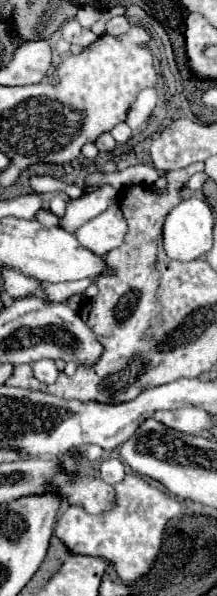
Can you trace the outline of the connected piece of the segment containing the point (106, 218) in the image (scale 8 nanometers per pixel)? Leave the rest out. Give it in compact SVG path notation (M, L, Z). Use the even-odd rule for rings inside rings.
M119 204L109 206L103 214L89 220L83 228L77 230L75 238L95 254L107 254L113 248L121 246L127 234L127 222Z

